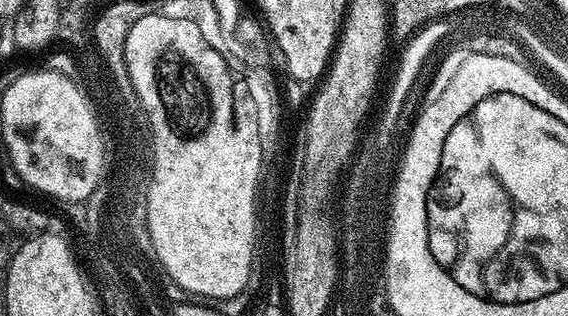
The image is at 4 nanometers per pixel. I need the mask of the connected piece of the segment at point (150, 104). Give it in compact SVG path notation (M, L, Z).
M141 16L133 28L129 28L129 36L125 36L125 64L128 66L129 80L132 88L136 90L136 96L146 114L147 123L154 129L155 154L150 155L150 186L147 198L147 226L149 236L152 237L153 248L156 250L156 260L163 266L165 273L169 275L181 288L187 289L200 299L222 300L237 296L245 286L249 277L250 262L252 261L251 243L255 240L252 233L252 225L257 221L255 213L254 196L255 189L259 186L259 173L264 169L265 150L255 150L255 142L239 142L235 134L231 134L231 96L234 93L233 71L227 67L225 60L215 48L201 36L201 28L189 20L173 20L173 16Z

